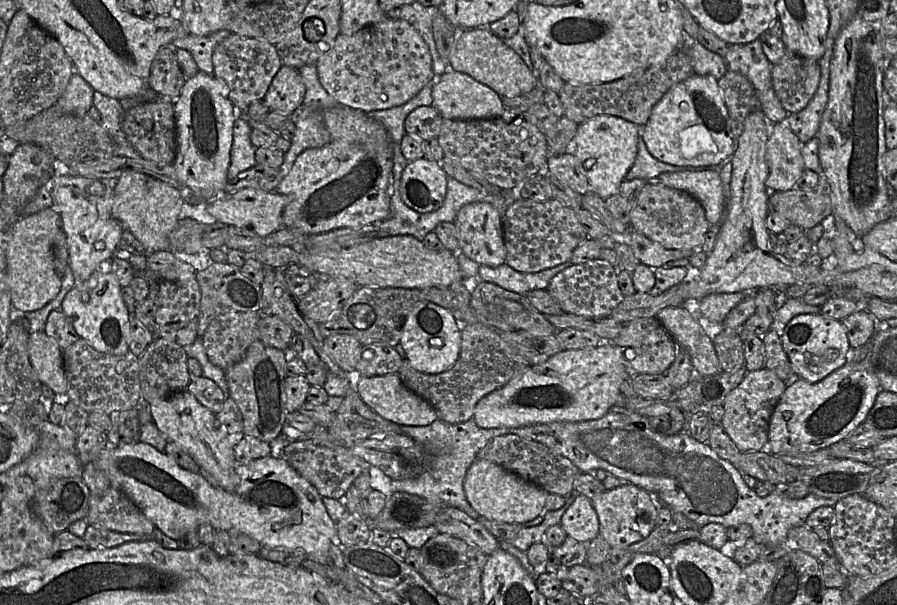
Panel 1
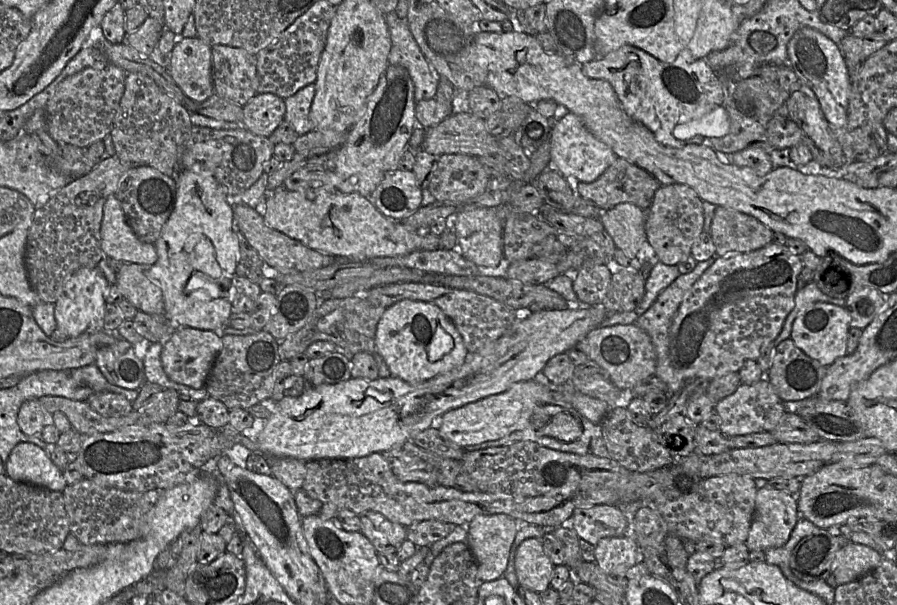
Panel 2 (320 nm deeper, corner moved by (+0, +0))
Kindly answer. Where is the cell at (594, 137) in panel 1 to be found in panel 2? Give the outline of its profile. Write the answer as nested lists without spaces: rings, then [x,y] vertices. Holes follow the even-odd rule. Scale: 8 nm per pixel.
[[[569,112],[552,123],[550,161],[564,177],[575,177],[580,182],[592,182],[601,176],[617,159],[605,143],[597,139],[574,113]]]

